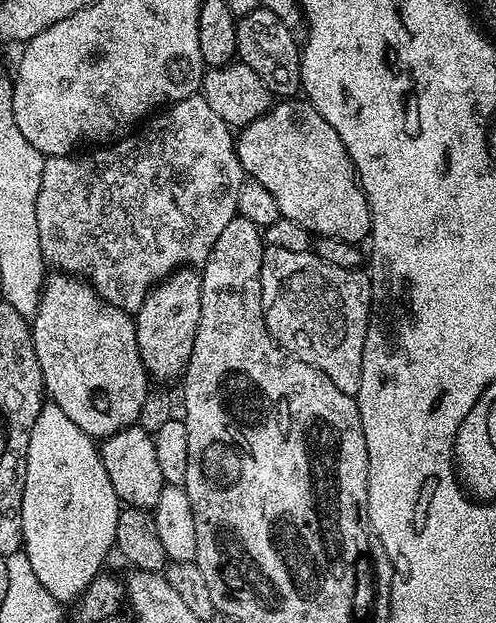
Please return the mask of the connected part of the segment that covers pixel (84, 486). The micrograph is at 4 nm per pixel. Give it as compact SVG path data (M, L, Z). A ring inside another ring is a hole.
M45 403L40 406L40 414L33 425L29 439L28 462L22 491L22 550L29 556L34 573L41 579L48 577L100 576L105 568L104 560L108 552L113 552L116 544L116 528L122 503L106 475L106 467L100 458L97 442L87 437L75 423L67 417L62 407Z

